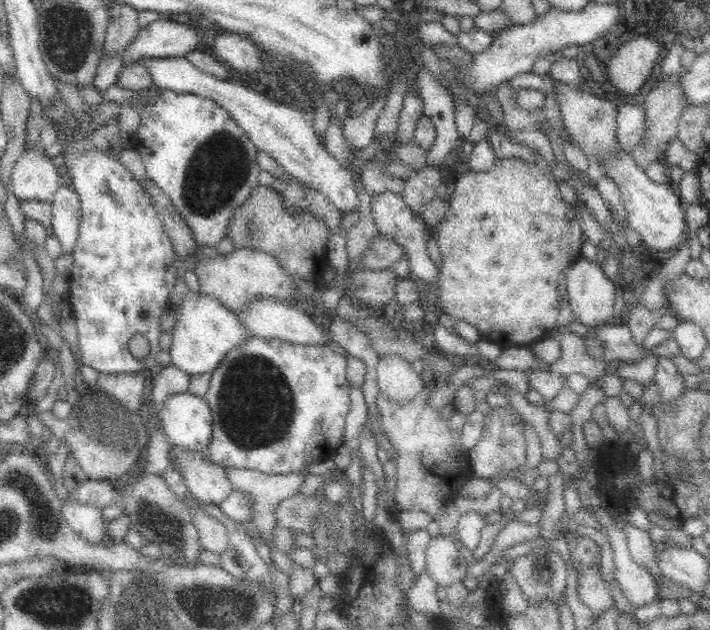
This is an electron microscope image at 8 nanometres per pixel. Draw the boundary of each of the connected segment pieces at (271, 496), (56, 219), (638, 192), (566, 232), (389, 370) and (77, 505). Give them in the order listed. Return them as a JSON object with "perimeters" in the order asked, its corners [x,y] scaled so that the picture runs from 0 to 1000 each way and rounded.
{"perimeters":[[[[428,744],[423,746],[423,749],[403,754],[377,754],[355,746],[320,746],[318,749],[321,760],[327,768],[327,779],[355,784],[355,789],[359,792],[359,816],[362,816],[356,829],[358,841],[366,849],[366,856],[372,859],[373,867],[377,868],[379,887],[382,892],[392,902],[396,902],[400,910],[408,911],[411,889],[404,884],[404,879],[400,879],[400,876],[392,871],[392,867],[389,865],[386,803],[389,803],[394,794],[423,783],[437,752],[432,752]]],[[[83,294],[73,322],[72,359],[90,400],[101,400],[110,381],[115,346],[115,316],[101,294]]],[[[879,240],[856,257],[851,278],[862,281],[870,292],[877,314],[880,349],[903,371],[907,387],[927,402],[952,400],[966,371],[963,324],[952,298],[944,290],[932,294],[918,289],[908,271],[899,267],[887,243]]],[[[727,249],[703,252],[699,257],[699,263],[690,271],[673,273],[662,270],[655,278],[644,281],[635,290],[632,310],[628,316],[632,327],[631,340],[625,343],[623,352],[611,363],[614,365],[615,373],[613,373],[613,378],[620,402],[620,416],[615,419],[615,429],[623,470],[615,473],[617,465],[613,457],[613,463],[607,460],[608,467],[606,468],[613,470],[613,476],[624,489],[623,495],[632,492],[638,502],[654,505],[656,511],[670,519],[679,538],[685,537],[690,544],[699,544],[707,556],[724,549],[744,551],[752,543],[772,535],[775,527],[786,516],[789,486],[786,451],[789,451],[789,438],[820,410],[817,387],[821,383],[821,371],[813,333],[789,313],[789,303],[786,303],[782,286],[775,286],[756,263],[749,263]]],[[[554,562],[532,570],[528,595],[534,625],[563,648],[597,616],[597,605],[583,590],[579,576]]],[[[100,787],[87,800],[87,817],[94,832],[124,862],[141,865],[146,862],[151,829],[144,824],[138,805],[120,800]]]]}

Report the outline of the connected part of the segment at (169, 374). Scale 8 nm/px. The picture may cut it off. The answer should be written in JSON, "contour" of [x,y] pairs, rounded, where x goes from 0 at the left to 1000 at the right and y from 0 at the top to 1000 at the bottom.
{"contour":[[[241,578],[234,579],[224,594],[215,600],[217,616],[211,629],[214,646],[224,654],[227,641],[251,621],[265,619],[269,594],[265,594]]]}

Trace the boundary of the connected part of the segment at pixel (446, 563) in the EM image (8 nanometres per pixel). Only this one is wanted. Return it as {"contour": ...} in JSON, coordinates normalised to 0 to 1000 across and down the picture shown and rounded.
{"contour":[[[613,852],[599,873],[599,910],[615,933],[631,935],[649,924],[659,892],[634,854]]]}

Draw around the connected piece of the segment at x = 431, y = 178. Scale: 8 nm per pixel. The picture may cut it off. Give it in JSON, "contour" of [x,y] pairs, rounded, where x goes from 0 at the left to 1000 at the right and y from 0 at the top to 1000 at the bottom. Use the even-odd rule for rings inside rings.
{"contour":[[[600,263],[589,276],[570,286],[570,297],[563,308],[569,324],[583,338],[596,338],[600,325],[611,317],[613,300],[618,289],[618,268]]]}

